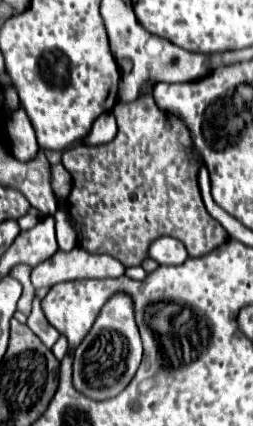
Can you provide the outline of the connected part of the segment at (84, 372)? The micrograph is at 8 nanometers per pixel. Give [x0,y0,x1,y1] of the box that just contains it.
[74,292,142,400]

